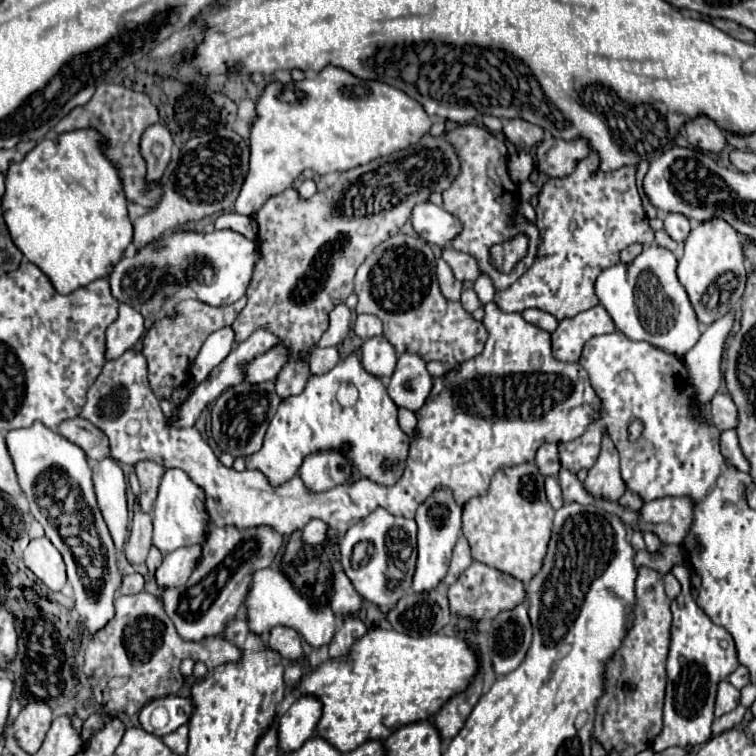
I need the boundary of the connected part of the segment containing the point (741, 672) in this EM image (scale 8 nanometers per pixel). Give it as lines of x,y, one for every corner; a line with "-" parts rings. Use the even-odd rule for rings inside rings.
739,665
739,667
729,675
729,683
731,683
733,687
737,687
737,689
743,689
743,687
749,683
749,671
747,671
743,665

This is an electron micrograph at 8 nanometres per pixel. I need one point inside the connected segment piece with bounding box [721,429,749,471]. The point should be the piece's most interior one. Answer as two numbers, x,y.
730,448

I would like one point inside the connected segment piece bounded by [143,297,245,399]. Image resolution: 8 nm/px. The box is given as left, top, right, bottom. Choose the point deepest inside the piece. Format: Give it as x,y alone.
171,344

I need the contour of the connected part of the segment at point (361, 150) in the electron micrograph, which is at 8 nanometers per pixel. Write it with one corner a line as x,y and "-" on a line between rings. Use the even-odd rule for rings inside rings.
331,65
315,79
293,83
293,103
285,101
283,93
283,85
271,83
257,101
259,121
255,121
249,137
249,173
235,201
235,211
241,215
255,215
269,197
291,187
309,167
317,167
319,175
327,175
367,165
367,161
415,145
431,127
423,105
401,89
367,81
365,93
365,81

